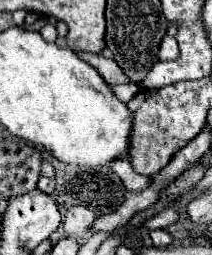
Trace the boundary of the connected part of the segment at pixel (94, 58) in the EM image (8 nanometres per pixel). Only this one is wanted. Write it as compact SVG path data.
M78 53L86 63L90 63L92 67L96 67L98 69L98 73L104 77L104 81L106 83L110 83L110 85L116 85L116 83L128 83L128 77L126 75L122 75L122 69L118 69L118 65L112 61L112 59L108 59L108 57L104 57L102 53Z

